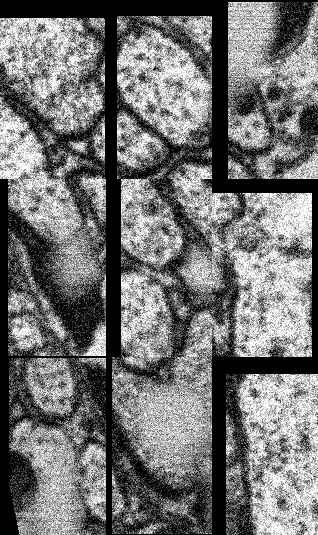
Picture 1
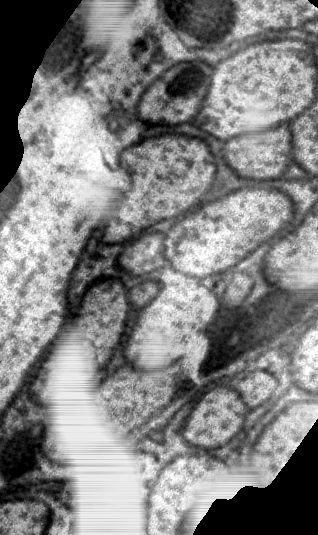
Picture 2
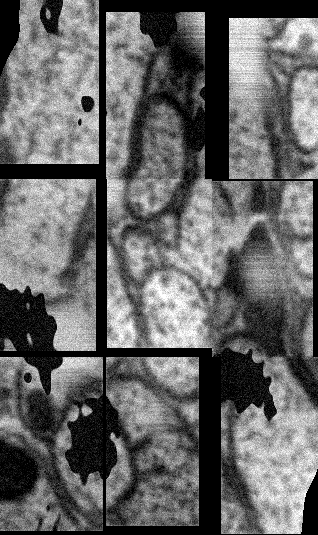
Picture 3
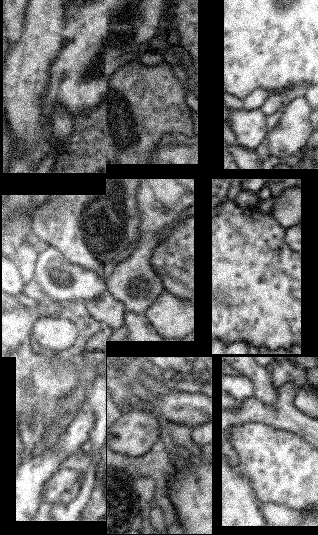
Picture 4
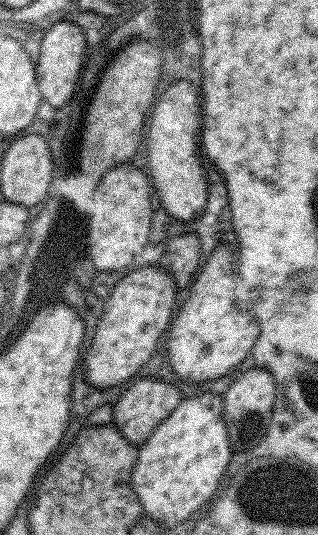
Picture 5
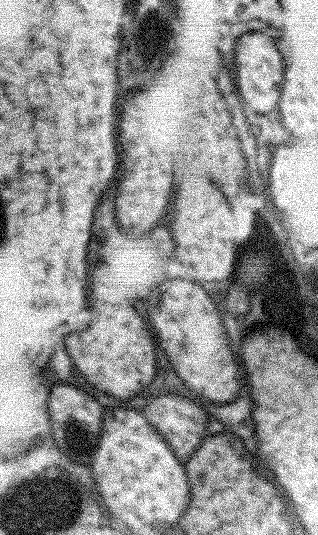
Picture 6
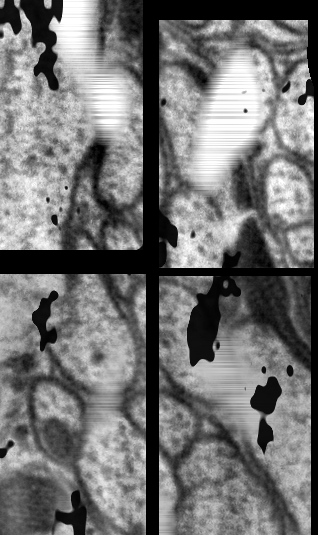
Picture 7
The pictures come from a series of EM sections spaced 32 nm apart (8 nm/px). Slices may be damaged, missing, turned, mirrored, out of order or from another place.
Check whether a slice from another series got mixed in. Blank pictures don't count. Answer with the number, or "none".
4

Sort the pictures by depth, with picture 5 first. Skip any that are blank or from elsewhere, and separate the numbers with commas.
5, 1, 7, 3, 2, 6

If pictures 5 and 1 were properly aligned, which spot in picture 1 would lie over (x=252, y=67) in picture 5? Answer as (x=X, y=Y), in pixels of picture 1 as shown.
(x=296, y=469)

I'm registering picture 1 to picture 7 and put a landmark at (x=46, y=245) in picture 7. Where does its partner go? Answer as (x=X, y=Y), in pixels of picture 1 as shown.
(x=249, y=272)

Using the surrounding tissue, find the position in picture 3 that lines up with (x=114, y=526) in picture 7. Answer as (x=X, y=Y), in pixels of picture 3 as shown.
(x=78, y=505)

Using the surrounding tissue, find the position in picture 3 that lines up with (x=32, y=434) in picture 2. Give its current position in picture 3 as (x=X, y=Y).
(x=184, y=73)

